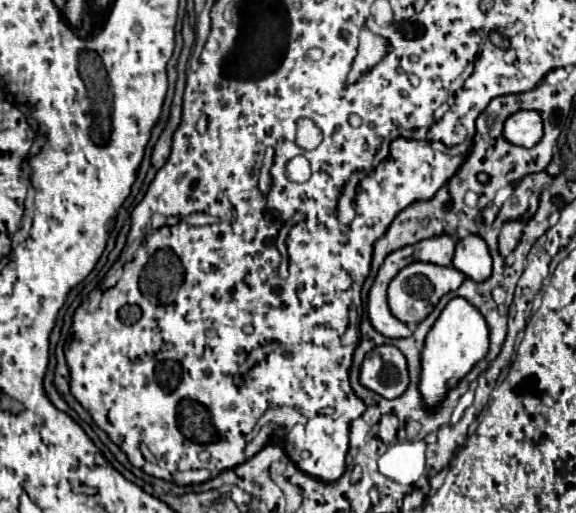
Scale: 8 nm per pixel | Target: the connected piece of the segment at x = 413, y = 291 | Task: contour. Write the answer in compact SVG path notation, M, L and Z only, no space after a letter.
M413 263L403 267L393 281L389 283L389 309L391 313L403 321L409 327L419 325L439 303L439 299L451 291L457 291L461 287L461 283L465 281L463 273L457 273L457 269L453 267L441 267L441 265L433 265L433 263Z

